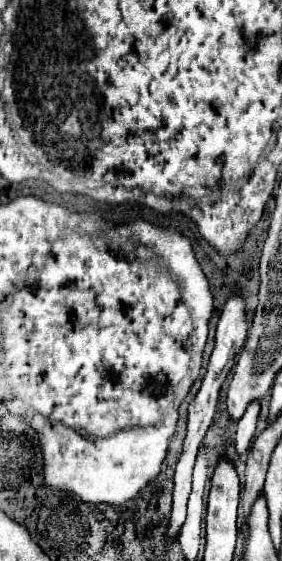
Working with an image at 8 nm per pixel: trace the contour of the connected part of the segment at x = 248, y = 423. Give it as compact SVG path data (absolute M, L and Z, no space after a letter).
M254 402L250 404L250 408L246 410L246 414L242 416L242 420L238 422L238 430L236 430L236 454L242 456L248 452L250 448L250 440L254 436L254 430L256 430L256 420L258 420L258 412L260 412L260 404Z

